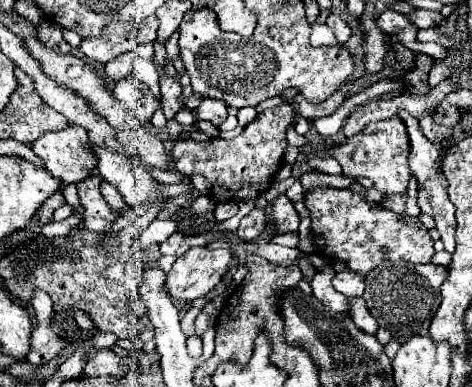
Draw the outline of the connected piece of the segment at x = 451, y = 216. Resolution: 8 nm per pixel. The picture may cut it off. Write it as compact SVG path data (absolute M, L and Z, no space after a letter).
M401 110L399 112L401 120L405 122L407 126L407 134L409 134L409 140L411 140L411 158L409 158L409 166L411 166L411 172L413 176L417 178L419 182L419 208L421 212L433 216L435 220L435 228L441 232L441 242L445 244L445 250L449 254L455 252L455 206L451 204L449 196L447 196L447 182L441 174L441 158L443 158L443 146L441 144L435 144L431 140L425 138L425 134L421 132L421 126L419 126L419 120L415 120L407 110Z

